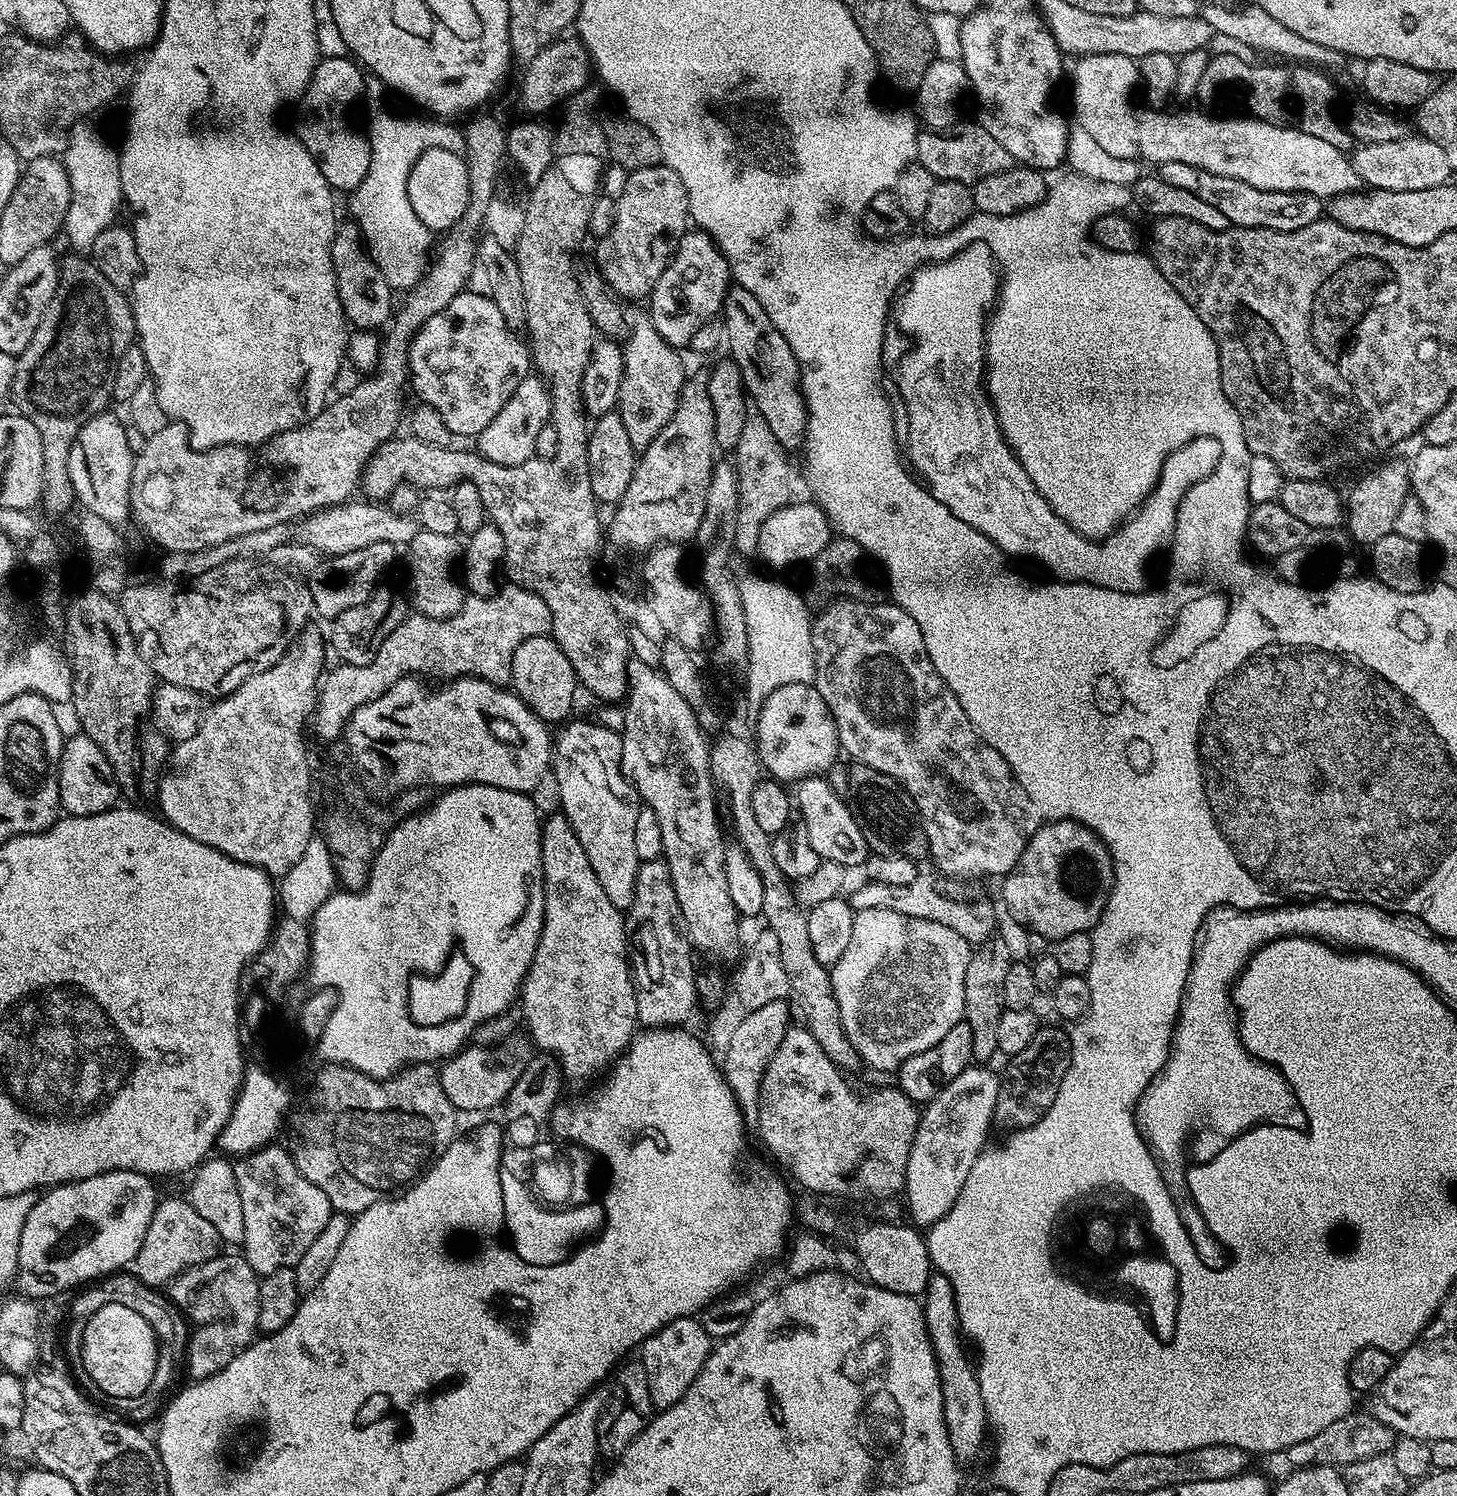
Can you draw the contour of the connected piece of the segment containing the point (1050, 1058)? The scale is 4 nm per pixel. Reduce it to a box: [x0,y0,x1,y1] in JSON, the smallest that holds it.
[992,1026,1072,1133]

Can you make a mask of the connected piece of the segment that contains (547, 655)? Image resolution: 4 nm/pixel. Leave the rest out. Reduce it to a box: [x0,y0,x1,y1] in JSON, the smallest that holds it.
[510,635,578,726]

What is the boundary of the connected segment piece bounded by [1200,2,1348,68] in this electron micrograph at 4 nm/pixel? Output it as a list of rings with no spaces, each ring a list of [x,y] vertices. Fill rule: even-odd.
[[[1216,2],[1212,4],[1205,3],[1201,7],[1200,16],[1212,26],[1217,35],[1224,35],[1248,48],[1268,52],[1270,54],[1280,54],[1288,59],[1285,61],[1295,62],[1298,64],[1311,64],[1320,68],[1342,67],[1348,62],[1347,56],[1343,52],[1332,50],[1329,47],[1321,46],[1316,42],[1303,38],[1294,30],[1287,29],[1282,22],[1270,18],[1270,14],[1260,7],[1248,6],[1244,12],[1232,10],[1224,4]]]

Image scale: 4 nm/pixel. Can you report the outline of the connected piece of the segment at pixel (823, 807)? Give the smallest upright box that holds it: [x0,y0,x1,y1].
[794,776,870,870]

